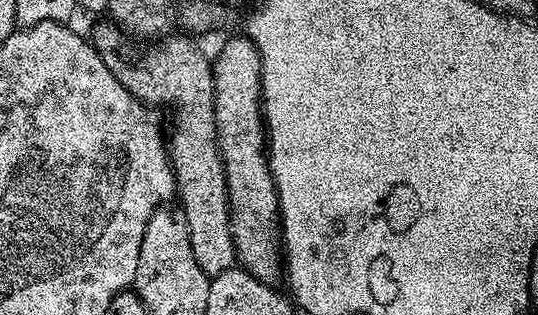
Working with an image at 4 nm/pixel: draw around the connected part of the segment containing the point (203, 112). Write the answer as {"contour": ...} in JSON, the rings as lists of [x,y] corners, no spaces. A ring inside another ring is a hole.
{"contour":[[[106,20],[94,28],[91,33],[93,47],[99,52],[103,64],[113,71],[115,80],[127,88],[140,102],[154,104],[153,102],[170,102],[177,106],[173,114],[173,122],[177,127],[167,134],[167,149],[169,160],[173,163],[173,175],[177,177],[177,191],[181,198],[180,209],[185,215],[185,223],[189,229],[191,252],[195,252],[195,260],[199,268],[210,276],[222,274],[234,269],[237,262],[237,249],[233,247],[233,233],[229,227],[229,193],[225,179],[225,166],[221,162],[221,151],[217,149],[217,129],[215,128],[215,82],[213,80],[213,64],[210,55],[205,55],[195,43],[194,39],[173,38],[170,42],[162,41],[145,58],[145,66],[141,66],[141,50],[138,43],[126,31],[122,30],[116,22]]]}

